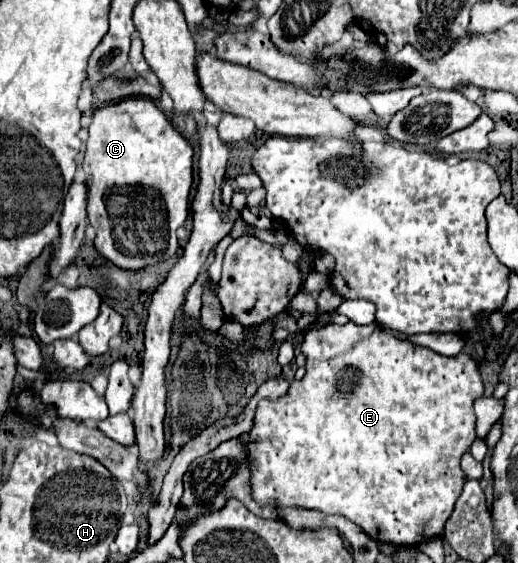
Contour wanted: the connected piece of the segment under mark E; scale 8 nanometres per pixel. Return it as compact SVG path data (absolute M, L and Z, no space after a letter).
M355 322L339 324L325 324L313 332L307 332L301 344L301 352L307 356L305 376L301 382L293 382L289 392L279 398L277 402L261 400L255 414L255 426L249 432L247 452L253 458L251 468L251 486L253 498L259 506L301 506L301 508L317 508L325 514L341 514L355 522L365 534L375 538L377 542L391 542L397 546L413 546L421 544L429 538L441 536L447 518L453 512L453 506L461 494L461 488L467 480L463 474L459 460L463 452L467 452L475 440L475 414L473 414L473 400L483 396L483 382L479 370L469 354L459 352L457 356L443 356L431 348L413 344L409 340L397 338L391 332L377 326L377 322L359 326Z

